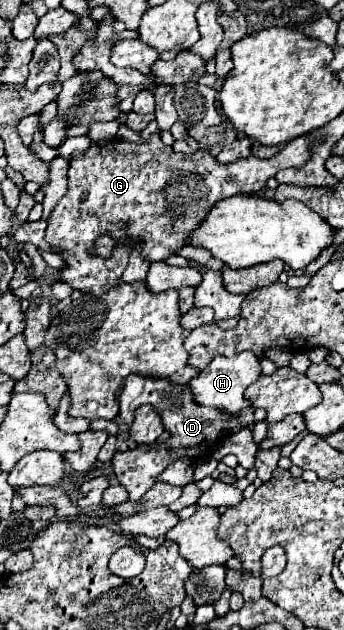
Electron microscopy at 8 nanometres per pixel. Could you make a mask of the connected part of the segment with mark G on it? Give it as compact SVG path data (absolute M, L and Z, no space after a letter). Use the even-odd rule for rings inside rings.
M152 136L148 144L140 142L128 142L116 138L113 140L92 143L82 154L70 158L68 168L68 192L60 202L56 204L46 230L46 240L52 246L62 248L60 256L66 262L66 268L60 270L60 278L70 284L76 290L90 292L90 294L104 294L110 290L122 276L128 256L132 252L134 244L144 242L142 254L146 260L166 260L170 254L174 254L178 248L186 244L186 238L198 228L202 218L210 212L210 208L222 200L236 194L254 194L266 188L268 178L274 178L278 170L286 168L302 168L312 158L312 146L314 140L310 136L296 138L294 142L288 142L280 154L276 154L270 160L260 158L242 158L234 164L220 164L212 154L208 152L194 152L194 154L176 154L170 146L166 146L160 136ZM108 234L118 244L110 258L98 258L88 254L88 248L94 246L96 238Z

